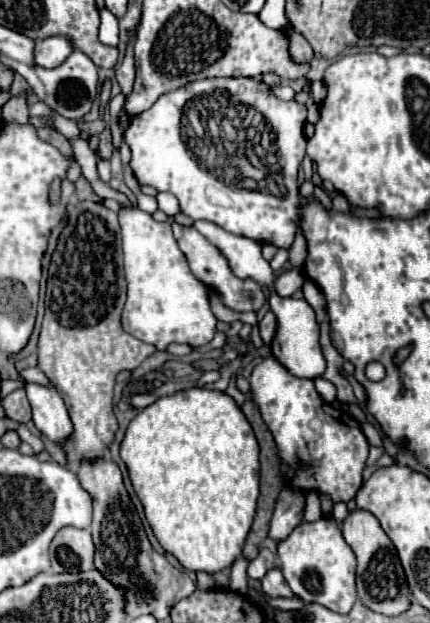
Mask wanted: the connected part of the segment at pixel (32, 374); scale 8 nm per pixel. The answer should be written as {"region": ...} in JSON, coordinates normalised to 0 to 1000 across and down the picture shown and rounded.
{"region":[[[67,589],[67,592],[49,596],[49,602],[53,602],[58,612],[72,612],[72,615],[86,615],[86,618],[100,618],[100,621],[119,618],[119,612],[109,608],[109,602],[100,596],[91,596],[86,589]]]}

